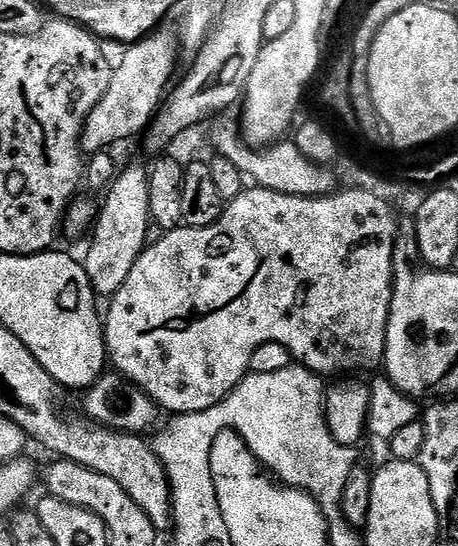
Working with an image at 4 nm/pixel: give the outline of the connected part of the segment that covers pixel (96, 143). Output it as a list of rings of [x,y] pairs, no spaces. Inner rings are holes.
[[[163,29],[156,30],[145,39],[132,43],[126,48],[123,60],[117,63],[117,66],[111,72],[109,89],[101,101],[97,101],[95,108],[89,113],[87,125],[83,129],[81,146],[87,153],[103,153],[114,143],[123,143],[126,139],[131,139],[134,135],[142,136],[151,126],[151,120],[155,118],[165,96],[168,94],[169,86],[172,84],[175,73],[175,62],[181,56],[181,47],[171,35],[166,35]]]

